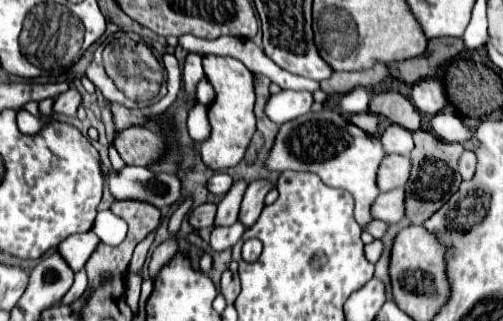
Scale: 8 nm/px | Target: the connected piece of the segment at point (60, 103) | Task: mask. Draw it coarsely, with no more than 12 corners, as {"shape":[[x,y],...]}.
{"shape":[[76,89],[60,93],[54,111],[74,117],[82,105],[82,95]]}

